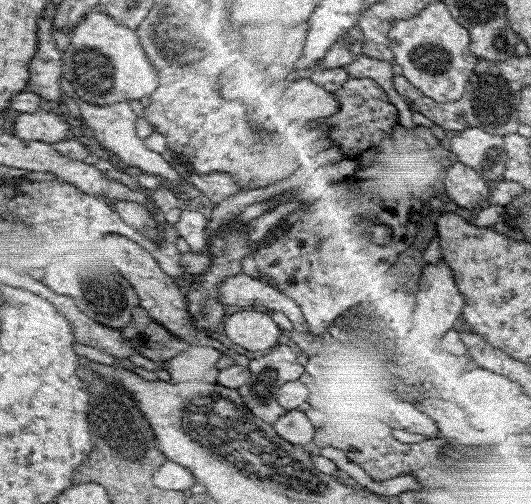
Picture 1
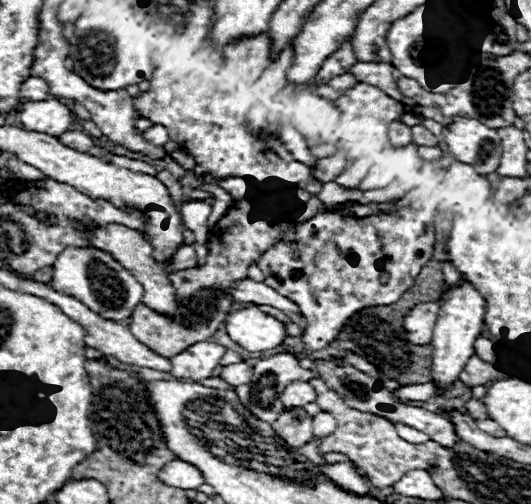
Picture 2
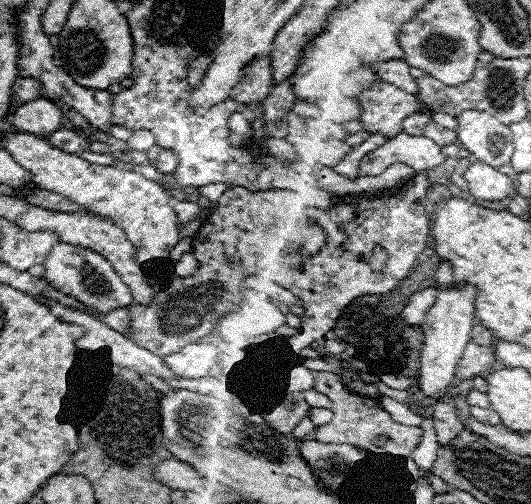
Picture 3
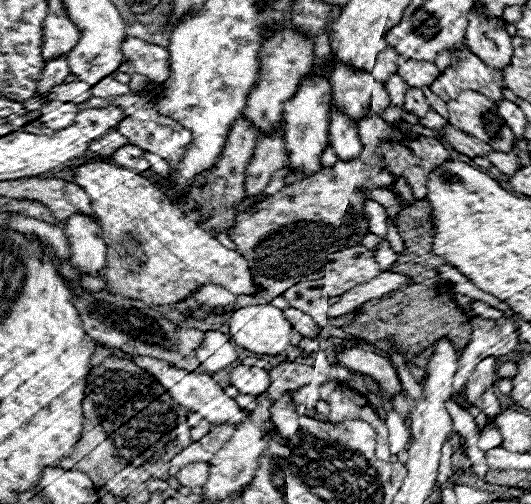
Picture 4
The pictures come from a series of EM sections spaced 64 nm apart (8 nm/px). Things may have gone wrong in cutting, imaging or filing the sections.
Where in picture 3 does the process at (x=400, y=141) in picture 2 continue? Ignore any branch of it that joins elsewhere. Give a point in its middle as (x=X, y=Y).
(x=414, y=125)

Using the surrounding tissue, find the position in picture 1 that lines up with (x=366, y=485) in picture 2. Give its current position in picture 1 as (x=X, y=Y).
(x=359, y=483)

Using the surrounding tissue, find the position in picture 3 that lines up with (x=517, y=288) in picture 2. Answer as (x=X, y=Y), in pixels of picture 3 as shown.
(x=510, y=275)

